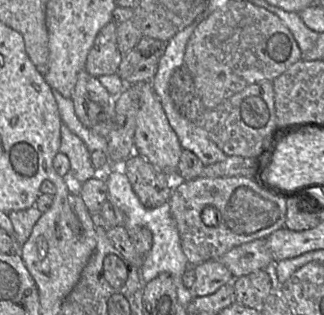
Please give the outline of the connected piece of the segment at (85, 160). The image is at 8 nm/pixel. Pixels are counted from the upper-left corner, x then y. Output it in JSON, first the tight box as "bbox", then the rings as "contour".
{"bbox":[60,120,98,185],"contour":[[[61,120],[60,149],[70,162],[69,180],[73,185],[81,185],[86,180],[97,176],[98,171],[93,167],[90,153],[85,143],[74,134]]]}

